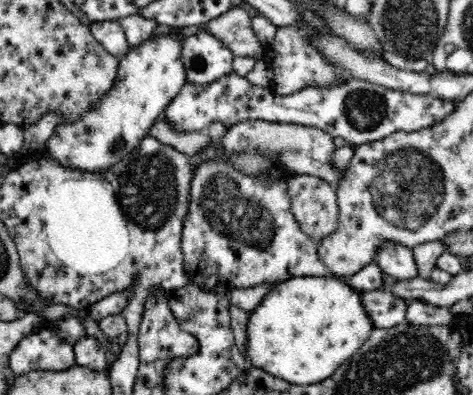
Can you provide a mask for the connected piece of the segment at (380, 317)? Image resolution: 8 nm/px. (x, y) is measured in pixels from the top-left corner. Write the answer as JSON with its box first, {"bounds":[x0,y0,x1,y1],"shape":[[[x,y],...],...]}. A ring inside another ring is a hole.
{"bounds":[363,289,408,329],"shape":[[[386,289],[363,293],[364,306],[374,322],[374,327],[388,329],[406,322],[408,305]]]}

